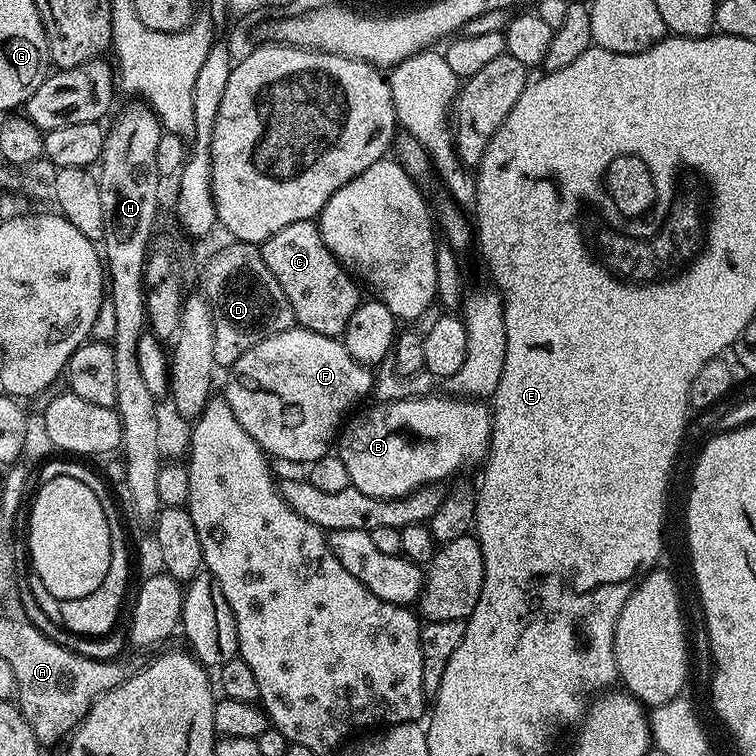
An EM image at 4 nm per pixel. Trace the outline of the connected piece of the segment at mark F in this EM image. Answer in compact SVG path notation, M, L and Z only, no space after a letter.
M293 326L285 332L267 336L246 350L246 354L232 364L230 375L232 377L225 382L222 396L230 410L234 410L234 418L238 418L242 430L246 430L246 434L250 434L269 457L277 456L292 464L307 466L329 455L346 417L361 403L359 400L364 395L367 397L371 393L374 372L369 365L359 364L337 337L314 334Z

